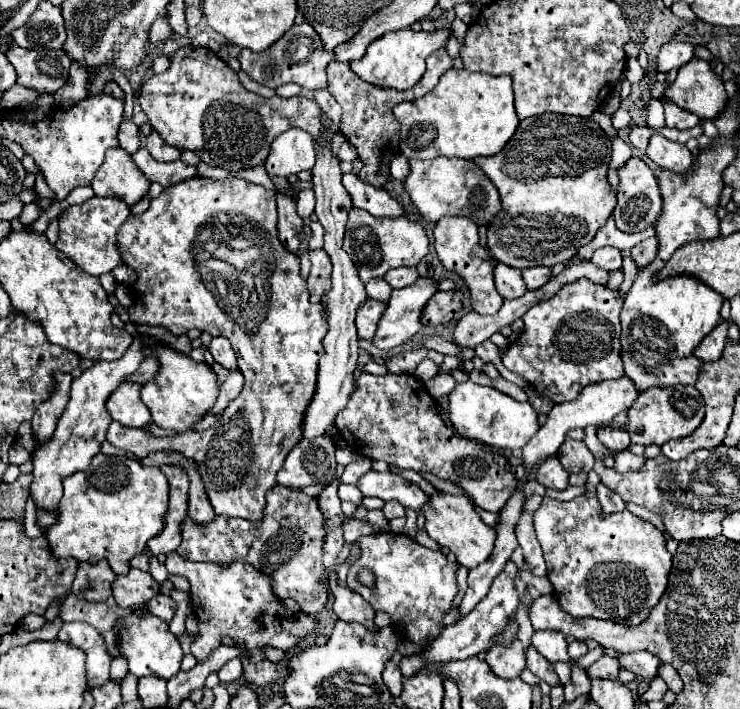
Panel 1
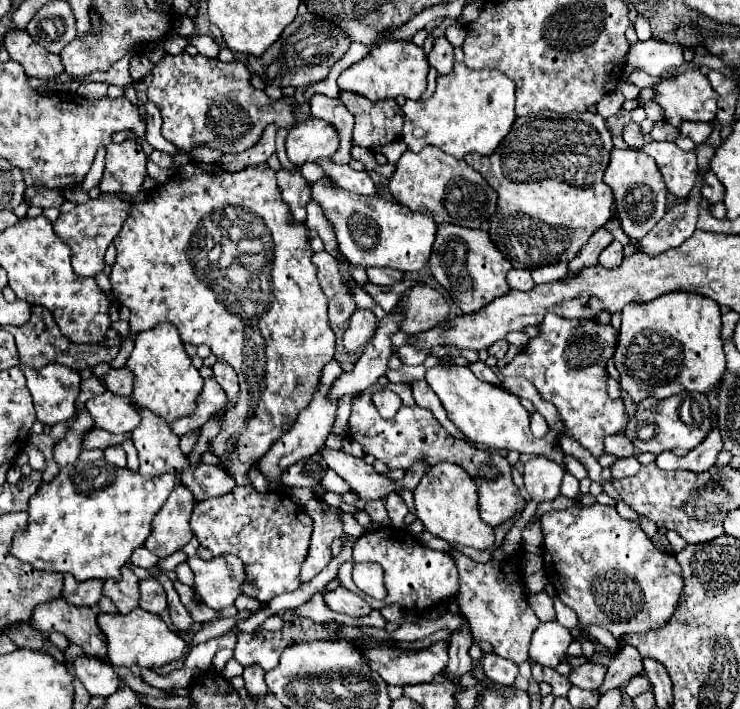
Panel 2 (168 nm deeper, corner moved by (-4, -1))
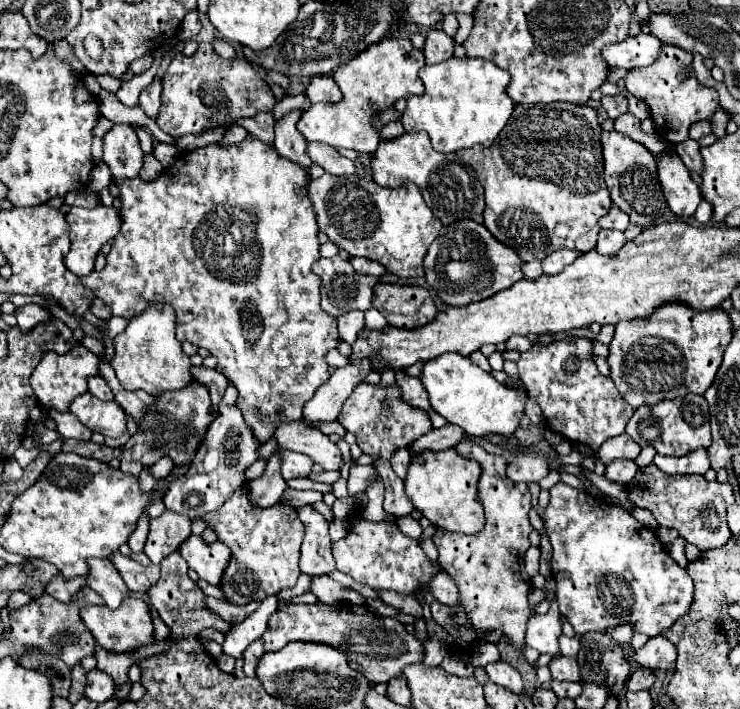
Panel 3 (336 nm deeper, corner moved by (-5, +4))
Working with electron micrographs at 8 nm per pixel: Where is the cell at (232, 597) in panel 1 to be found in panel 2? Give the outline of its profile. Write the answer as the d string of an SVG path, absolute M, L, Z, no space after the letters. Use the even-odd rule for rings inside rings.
M218 555L210 561L190 557L186 563L194 571L198 595L208 607L224 609L234 605L244 581L242 561L236 555Z

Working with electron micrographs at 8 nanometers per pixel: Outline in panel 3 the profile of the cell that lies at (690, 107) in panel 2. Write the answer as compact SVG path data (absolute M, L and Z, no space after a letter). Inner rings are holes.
M663 44L661 56L655 64L629 70L629 74L625 76L625 84L633 96L647 102L651 118L655 122L655 132L663 140L673 144L685 142L685 138L689 138L687 136L689 126L699 120L709 120L713 112L719 108L717 90L697 82L693 68L689 64L689 52L671 44Z

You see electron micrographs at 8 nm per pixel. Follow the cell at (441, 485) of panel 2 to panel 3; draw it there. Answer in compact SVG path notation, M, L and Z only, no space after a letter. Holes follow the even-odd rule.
M453 448L433 452L425 450L419 458L415 458L409 466L405 478L405 492L413 506L437 528L449 532L477 534L485 526L483 508L477 498L477 482L481 468L475 460L467 460L459 456Z

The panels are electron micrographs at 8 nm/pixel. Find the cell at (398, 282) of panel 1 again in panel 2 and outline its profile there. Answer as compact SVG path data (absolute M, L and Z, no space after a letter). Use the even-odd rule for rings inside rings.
M368 267L366 275L368 275L368 281L374 285L392 285L392 283L402 281L402 277L404 277L404 273L400 273L400 271L380 269L380 267Z

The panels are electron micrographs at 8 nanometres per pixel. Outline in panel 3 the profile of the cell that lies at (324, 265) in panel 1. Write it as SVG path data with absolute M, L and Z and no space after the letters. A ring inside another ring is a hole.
M339 254L333 258L319 258L313 264L313 272L321 278L321 308L327 314L337 318L351 310L369 310L373 306L373 286L379 284L379 278L357 274L347 258Z

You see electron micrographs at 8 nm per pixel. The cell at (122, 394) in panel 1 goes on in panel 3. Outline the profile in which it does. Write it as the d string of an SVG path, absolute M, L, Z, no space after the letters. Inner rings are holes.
M85 392L73 400L69 410L87 428L91 428L93 432L101 432L103 436L119 438L127 432L127 414L115 400L103 402L97 400L93 394Z

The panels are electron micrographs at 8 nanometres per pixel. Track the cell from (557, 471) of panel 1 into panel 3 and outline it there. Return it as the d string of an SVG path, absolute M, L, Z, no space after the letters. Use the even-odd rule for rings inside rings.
M515 456L507 464L507 476L513 482L539 482L549 474L545 458L537 456Z

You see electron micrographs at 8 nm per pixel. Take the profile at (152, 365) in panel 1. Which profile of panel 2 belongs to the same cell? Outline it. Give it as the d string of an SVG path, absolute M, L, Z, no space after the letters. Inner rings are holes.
M110 369L104 375L104 385L110 393L128 397L132 393L132 373L128 373L126 369Z

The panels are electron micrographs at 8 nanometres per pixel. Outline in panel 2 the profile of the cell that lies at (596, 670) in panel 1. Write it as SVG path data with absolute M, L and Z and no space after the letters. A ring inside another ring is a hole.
M588 661L580 667L572 667L572 673L568 679L572 685L576 685L580 689L598 689L598 685L602 685L602 681L604 681L604 675L606 675L604 665Z

